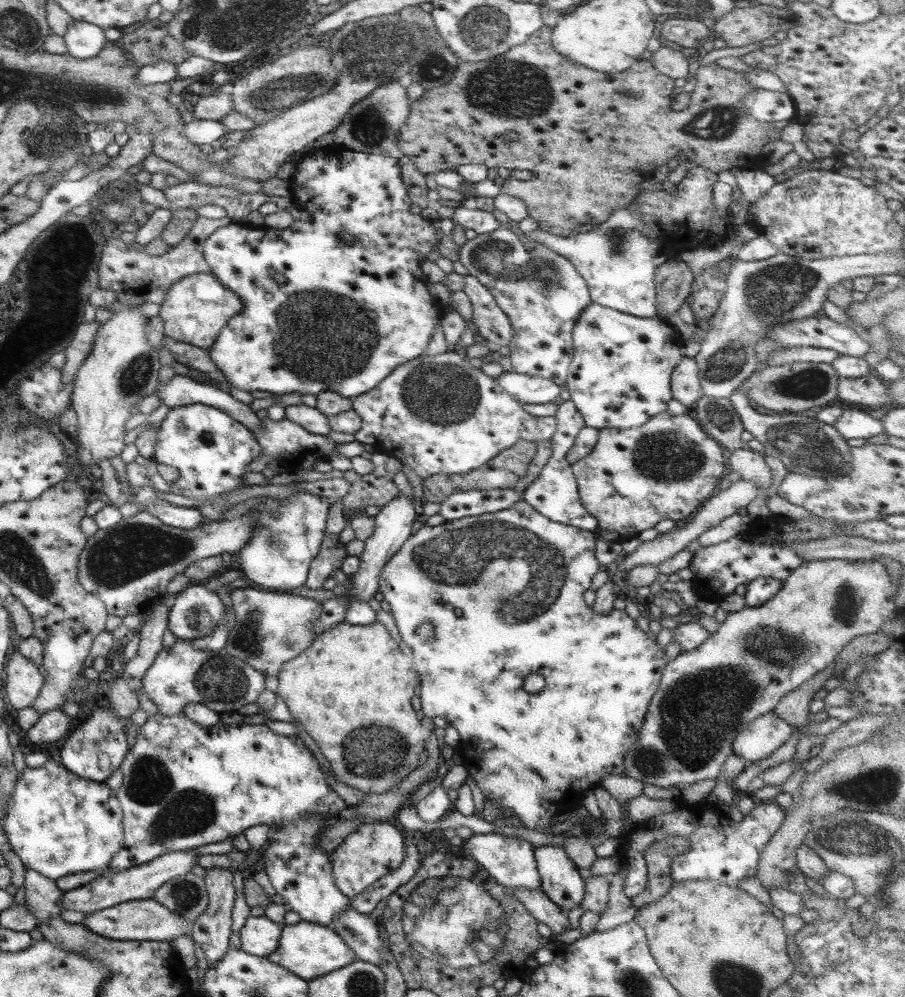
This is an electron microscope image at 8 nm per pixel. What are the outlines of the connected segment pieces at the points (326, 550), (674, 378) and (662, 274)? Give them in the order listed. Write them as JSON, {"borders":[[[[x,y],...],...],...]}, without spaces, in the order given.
{"borders":[[[[337,534],[324,536],[318,553],[309,565],[305,586],[311,590],[319,589],[333,571],[341,568],[341,563],[346,556],[345,544],[340,542]]],[[[681,357],[671,371],[671,398],[678,400],[685,408],[692,408],[694,402],[703,396],[697,375],[698,366],[691,357]]],[[[677,257],[668,258],[653,269],[657,298],[656,315],[667,322],[668,316],[677,312],[683,301],[687,300],[694,276],[687,264]]]]}

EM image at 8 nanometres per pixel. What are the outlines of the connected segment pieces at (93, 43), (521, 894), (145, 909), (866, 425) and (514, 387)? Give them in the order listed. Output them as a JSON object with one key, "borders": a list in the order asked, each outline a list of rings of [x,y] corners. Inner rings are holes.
{"borders":[[[[73,20],[63,34],[66,52],[79,59],[91,58],[103,48],[103,29],[86,22]]],[[[511,888],[513,897],[523,904],[525,910],[536,919],[537,923],[544,924],[551,929],[553,936],[570,930],[566,912],[553,904],[539,890],[527,888]]],[[[132,900],[121,904],[113,905],[109,908],[104,908],[100,911],[95,911],[85,916],[81,926],[87,926],[88,932],[99,934],[106,939],[118,941],[159,941],[168,942],[171,938],[177,936],[188,935],[189,928],[193,923],[179,915],[173,915],[169,909],[157,904],[156,900]]],[[[845,409],[832,426],[845,440],[849,440],[849,438],[867,440],[867,438],[883,432],[883,424],[880,419],[872,418],[865,410]]],[[[503,371],[492,380],[512,396],[513,400],[522,404],[545,404],[557,398],[562,388],[553,384],[551,380],[517,374],[513,371]]]]}

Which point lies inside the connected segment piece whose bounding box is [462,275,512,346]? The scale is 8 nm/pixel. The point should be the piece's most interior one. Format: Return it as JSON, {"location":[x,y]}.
{"location":[493,325]}

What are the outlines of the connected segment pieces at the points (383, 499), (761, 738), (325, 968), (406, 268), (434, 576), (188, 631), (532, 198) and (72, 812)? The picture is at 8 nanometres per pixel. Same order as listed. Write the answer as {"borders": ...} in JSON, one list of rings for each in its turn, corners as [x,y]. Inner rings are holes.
{"borders":[[[[371,453],[369,460],[373,464],[373,471],[361,475],[359,480],[352,482],[347,495],[341,499],[343,510],[347,513],[345,520],[350,520],[362,514],[366,506],[383,506],[397,497],[398,490],[393,484],[391,474],[385,470],[387,456],[381,453]]],[[[772,711],[759,716],[735,736],[732,753],[744,762],[755,763],[774,754],[774,750],[789,739],[793,728]]],[[[297,922],[293,926],[283,924],[279,944],[275,951],[266,956],[269,962],[289,970],[303,980],[313,980],[317,976],[323,976],[328,972],[343,968],[347,964],[357,960],[355,952],[345,944],[345,941],[330,928],[319,924]]],[[[333,144],[318,146],[315,150],[305,153],[296,165],[295,175],[289,180],[291,199],[296,206],[307,211],[307,214],[311,216],[309,221],[294,220],[290,228],[284,230],[263,226],[248,227],[241,224],[235,226],[234,223],[230,222],[226,226],[217,228],[204,241],[202,257],[209,265],[210,273],[215,275],[225,288],[234,292],[242,305],[242,310],[234,317],[229,318],[225,326],[221,328],[217,338],[213,341],[213,345],[209,347],[207,352],[211,362],[219,368],[219,372],[229,382],[230,388],[237,388],[237,390],[244,390],[249,393],[253,390],[259,390],[259,392],[280,395],[291,394],[291,392],[300,392],[302,395],[316,395],[319,392],[331,390],[331,392],[343,396],[343,398],[353,399],[375,388],[399,364],[403,364],[407,360],[413,360],[413,358],[417,358],[417,356],[424,353],[435,328],[441,325],[441,322],[438,321],[440,306],[431,299],[431,294],[427,290],[428,280],[419,266],[419,259],[426,257],[431,251],[431,247],[437,244],[439,239],[435,236],[436,228],[432,222],[423,220],[419,215],[409,213],[411,203],[405,194],[405,188],[402,186],[397,159],[390,156],[343,150],[340,146]],[[339,232],[349,232],[349,235],[354,238],[355,244],[353,246],[341,244],[337,240]],[[273,274],[281,274],[285,278],[285,282],[281,286],[275,284],[271,277]]],[[[523,499],[517,500],[517,504],[513,504],[511,508],[505,508],[505,510],[499,510],[499,512],[489,512],[477,516],[465,516],[457,520],[443,521],[443,523],[433,526],[423,525],[414,534],[411,534],[405,542],[401,545],[401,548],[385,562],[385,566],[379,572],[378,590],[381,591],[383,600],[389,604],[390,615],[393,617],[394,623],[397,627],[401,641],[405,643],[411,649],[411,663],[413,673],[417,676],[417,683],[419,685],[419,702],[421,703],[421,709],[419,711],[420,716],[429,717],[430,719],[436,716],[445,719],[447,725],[451,725],[459,735],[458,744],[456,750],[459,755],[456,756],[458,763],[469,773],[470,780],[473,780],[475,786],[483,794],[484,800],[493,800],[493,804],[497,806],[497,810],[501,810],[501,814],[497,815],[496,819],[499,818],[519,818],[519,824],[523,828],[529,828],[529,830],[536,830],[537,832],[545,832],[553,826],[551,818],[555,818],[555,815],[563,814],[564,812],[572,812],[579,804],[584,796],[584,793],[590,788],[599,786],[602,779],[605,779],[608,775],[624,776],[623,772],[623,758],[625,758],[625,752],[631,748],[631,744],[637,738],[637,732],[641,729],[645,714],[647,713],[647,706],[649,705],[650,698],[657,691],[662,671],[664,670],[665,663],[663,662],[663,651],[657,645],[655,645],[656,634],[647,631],[643,632],[631,619],[625,611],[621,610],[616,612],[614,609],[607,610],[605,614],[597,614],[593,612],[591,606],[588,606],[583,601],[583,592],[589,589],[591,586],[591,578],[595,572],[599,570],[599,563],[595,559],[593,553],[595,548],[595,537],[593,533],[553,522],[551,519],[541,516],[534,508],[531,508]],[[423,621],[429,621],[433,625],[433,636],[430,640],[421,641],[417,635],[417,625],[423,623]],[[527,674],[541,674],[545,680],[545,686],[542,690],[534,694],[528,694],[523,691],[522,685],[523,680]]],[[[203,584],[189,585],[172,598],[168,608],[166,628],[177,640],[191,642],[213,632],[223,614],[223,604],[216,591],[209,591]]],[[[542,24],[535,33],[527,37],[525,42],[511,47],[507,52],[497,57],[473,61],[472,63],[459,62],[449,83],[444,84],[442,87],[429,88],[417,100],[409,102],[409,115],[407,115],[405,124],[400,127],[400,133],[397,135],[397,148],[405,157],[409,157],[414,168],[420,174],[427,176],[441,170],[454,170],[457,166],[462,166],[463,164],[483,164],[487,169],[498,169],[499,166],[502,166],[505,169],[531,172],[534,176],[532,180],[520,181],[510,177],[505,179],[500,187],[500,193],[519,198],[525,204],[528,216],[538,222],[538,228],[542,232],[547,232],[554,236],[567,237],[572,233],[580,233],[582,225],[602,223],[607,220],[611,212],[627,207],[640,194],[641,184],[652,177],[655,166],[665,165],[671,159],[683,154],[686,161],[691,163],[693,167],[715,174],[725,170],[731,171],[733,168],[747,169],[747,166],[757,164],[757,156],[762,154],[761,148],[767,142],[779,139],[781,129],[776,129],[773,126],[773,122],[759,122],[759,120],[751,118],[743,109],[743,95],[759,89],[755,88],[744,78],[743,72],[717,66],[711,67],[707,72],[706,67],[703,67],[703,71],[698,68],[691,78],[691,80],[695,81],[695,86],[689,93],[690,110],[675,112],[669,107],[672,100],[671,90],[674,87],[673,79],[657,72],[651,62],[638,61],[618,73],[597,72],[559,55],[551,46],[551,30],[551,27]]],[[[51,758],[39,768],[25,767],[16,775],[15,787],[3,808],[1,825],[9,849],[17,855],[23,868],[31,869],[49,880],[77,872],[100,872],[107,868],[113,855],[121,848],[123,840],[122,810],[114,792],[104,783],[75,776]]]]}

